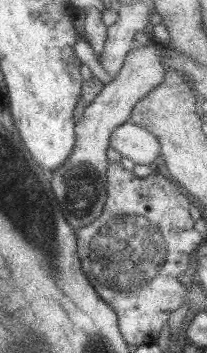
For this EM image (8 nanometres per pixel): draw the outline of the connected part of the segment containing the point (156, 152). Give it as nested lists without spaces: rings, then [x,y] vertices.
[[[130,120],[112,131],[109,146],[121,157],[132,160],[135,165],[153,165],[153,162],[160,156],[160,145],[157,138]]]

